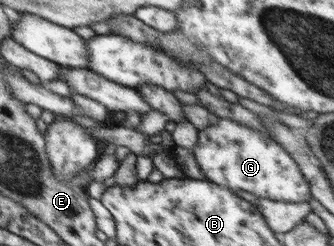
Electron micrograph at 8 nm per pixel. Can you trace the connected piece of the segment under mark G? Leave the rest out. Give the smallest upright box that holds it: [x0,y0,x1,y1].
[192,119,311,203]

